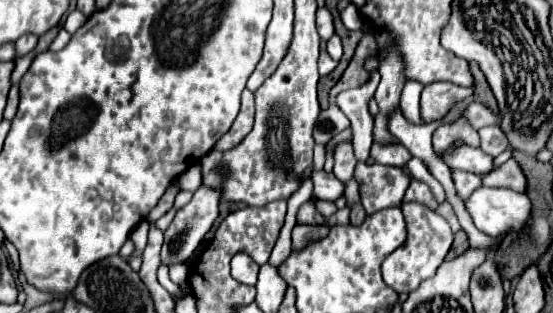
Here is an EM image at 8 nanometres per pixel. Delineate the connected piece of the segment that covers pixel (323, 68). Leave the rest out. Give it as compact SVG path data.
M321 52L318 59L318 71L320 76L327 76L333 68L337 66L337 62L333 58L329 58L327 52Z

